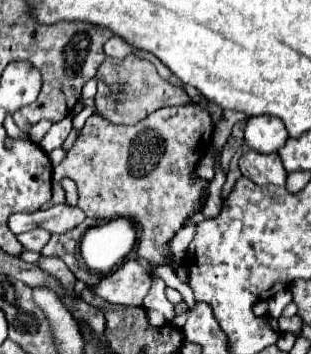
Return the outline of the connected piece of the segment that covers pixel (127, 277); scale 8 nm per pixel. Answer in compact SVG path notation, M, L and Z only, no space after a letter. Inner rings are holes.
M126 261L114 273L102 277L92 287L77 279L75 291L80 294L80 291L90 289L94 295L100 295L110 303L142 305L142 299L148 293L150 283L152 283L152 277L138 261Z

